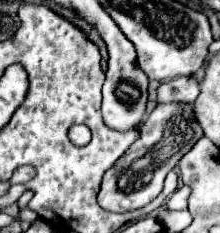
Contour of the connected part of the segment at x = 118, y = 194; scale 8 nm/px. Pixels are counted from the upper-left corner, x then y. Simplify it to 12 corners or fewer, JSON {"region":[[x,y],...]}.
{"region":[[158,104],[104,174],[98,204],[130,212],[202,138],[192,104]]}

